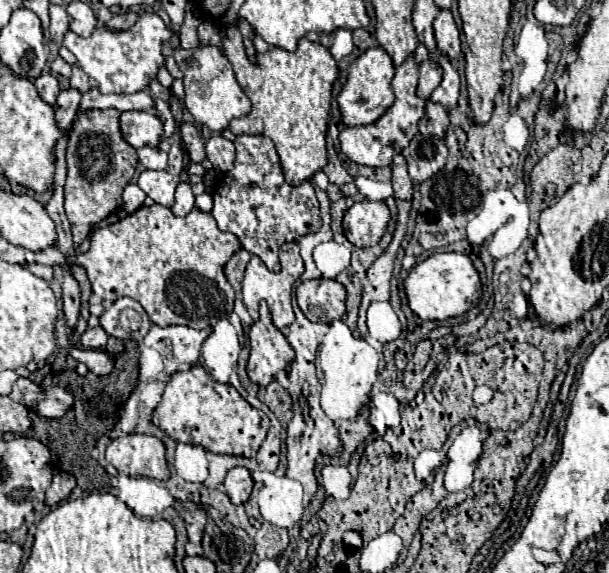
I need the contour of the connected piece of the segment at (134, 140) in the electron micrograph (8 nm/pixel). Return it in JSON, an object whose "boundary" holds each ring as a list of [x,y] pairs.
{"boundary":[[[124,111],[120,115],[120,129],[124,141],[134,149],[144,145],[156,147],[162,137],[162,123],[150,111]]]}

